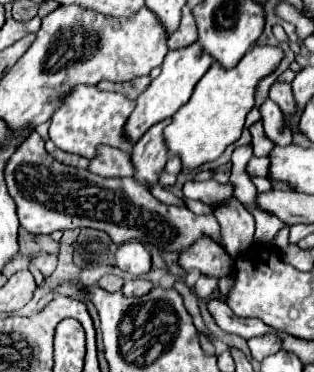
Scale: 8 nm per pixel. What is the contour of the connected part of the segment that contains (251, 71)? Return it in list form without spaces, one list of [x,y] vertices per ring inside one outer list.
[[[254,46],[234,68],[226,70],[220,64],[212,64],[206,76],[196,84],[192,98],[172,116],[172,124],[166,126],[164,138],[170,154],[182,158],[184,168],[196,168],[204,162],[216,160],[224,148],[236,142],[244,128],[246,114],[254,108],[254,94],[262,78],[272,74],[282,62],[284,52],[276,46]]]

